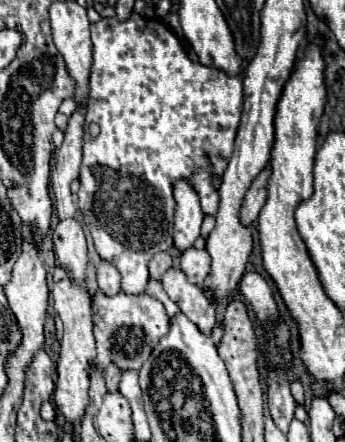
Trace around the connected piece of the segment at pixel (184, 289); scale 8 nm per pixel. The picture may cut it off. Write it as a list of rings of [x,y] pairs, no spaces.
[[[170,268],[164,274],[162,286],[166,294],[178,304],[178,308],[188,316],[188,320],[194,322],[204,336],[212,336],[212,328],[216,326],[216,312],[214,304],[200,286],[188,282],[186,274],[182,274],[178,268]]]

